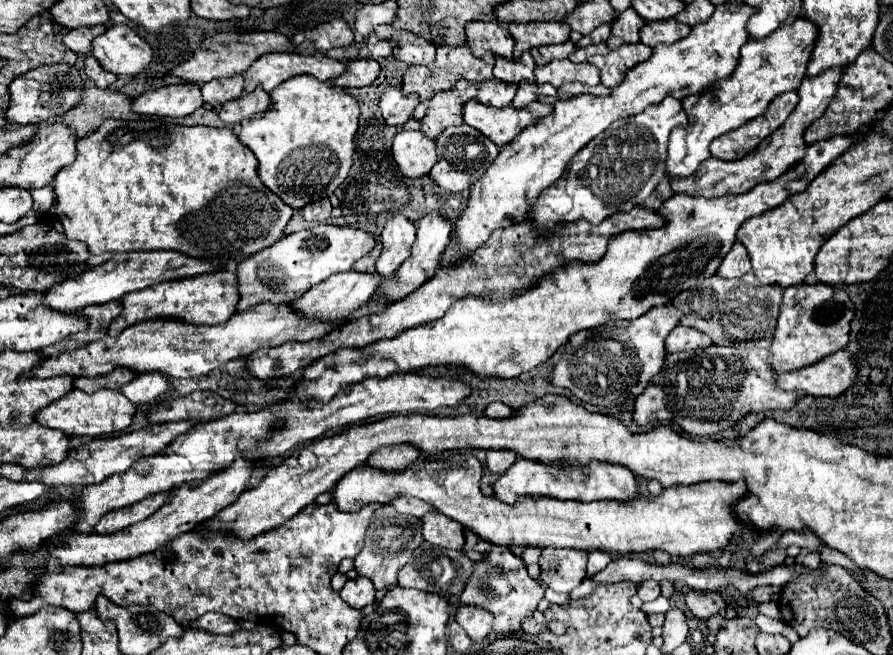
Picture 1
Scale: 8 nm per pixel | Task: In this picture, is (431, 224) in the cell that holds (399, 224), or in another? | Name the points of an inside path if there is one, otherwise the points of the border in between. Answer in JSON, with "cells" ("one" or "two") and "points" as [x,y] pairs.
{"cells":"two","points":[[384,277],[389,277],[396,273],[396,269],[399,269],[399,266],[410,256],[416,240],[416,223]]}

